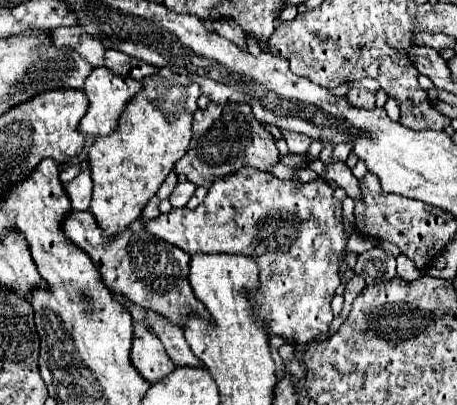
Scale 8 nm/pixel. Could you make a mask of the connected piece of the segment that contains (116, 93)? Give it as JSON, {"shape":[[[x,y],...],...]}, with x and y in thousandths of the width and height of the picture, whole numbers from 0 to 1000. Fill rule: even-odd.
{"shape":[[[230,163],[221,168],[204,168],[204,178],[195,183],[195,193],[186,198],[186,232],[195,242],[195,272],[190,281],[182,286],[177,306],[173,306],[173,321],[182,331],[195,331],[195,336],[230,336],[247,321],[256,321],[256,306],[260,306],[260,286],[265,277],[274,272],[274,262],[282,257],[282,247],[291,247],[291,237],[313,217],[309,202],[291,198],[291,193],[274,193],[274,188],[260,188],[260,183],[247,183],[243,173],[234,173]]]}

